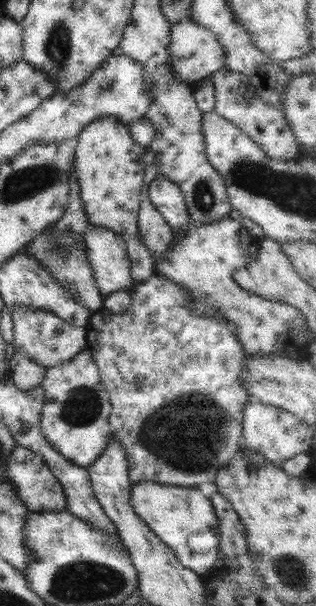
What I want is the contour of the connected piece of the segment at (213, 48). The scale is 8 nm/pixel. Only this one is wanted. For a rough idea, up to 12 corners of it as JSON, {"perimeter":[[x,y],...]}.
{"perimeter":[[197,22],[170,23],[171,76],[209,79],[225,66],[217,38]]}

